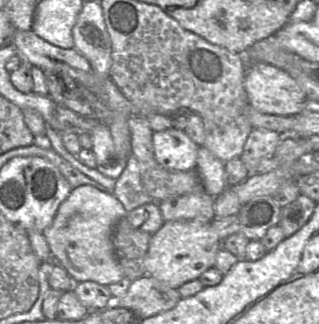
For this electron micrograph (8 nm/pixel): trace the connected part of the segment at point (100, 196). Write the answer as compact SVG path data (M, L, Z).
M93 185L72 188L66 199L59 205L52 223L45 228L45 236L52 257L76 282L95 281L110 285L124 275L112 242L116 223L126 216L123 204L112 194Z

